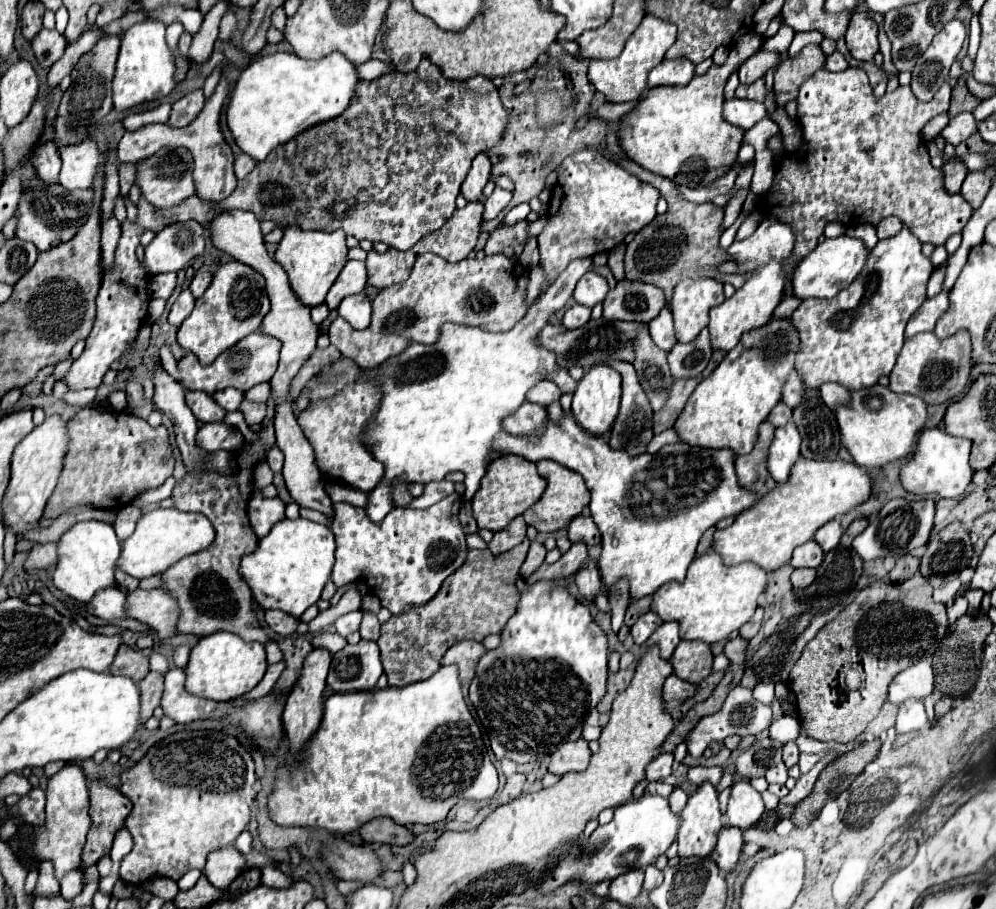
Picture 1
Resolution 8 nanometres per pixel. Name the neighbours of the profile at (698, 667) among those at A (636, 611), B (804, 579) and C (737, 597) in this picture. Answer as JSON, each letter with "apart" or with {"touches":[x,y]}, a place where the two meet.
{"A":"apart","B":"apart","C":{"touches":[696,639]}}

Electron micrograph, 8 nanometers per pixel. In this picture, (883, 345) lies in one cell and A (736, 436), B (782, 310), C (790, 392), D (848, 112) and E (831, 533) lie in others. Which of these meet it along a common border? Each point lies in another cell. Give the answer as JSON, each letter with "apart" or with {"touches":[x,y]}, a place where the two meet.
{"A":{"touches":[799,341]},"B":{"touches":[796,309]},"C":{"touches":[800,377]},"D":{"touches":[913,233]},"E":"apart"}

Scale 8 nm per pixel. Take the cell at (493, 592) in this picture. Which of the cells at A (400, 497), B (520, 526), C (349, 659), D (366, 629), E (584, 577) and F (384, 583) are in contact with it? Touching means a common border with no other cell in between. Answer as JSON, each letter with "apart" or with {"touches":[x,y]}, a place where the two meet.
{"A":"apart","B":{"touches":[507,550]},"C":{"touches":[380,656]},"D":{"touches":[380,633]},"E":"apart","F":{"touches":[438,589]}}

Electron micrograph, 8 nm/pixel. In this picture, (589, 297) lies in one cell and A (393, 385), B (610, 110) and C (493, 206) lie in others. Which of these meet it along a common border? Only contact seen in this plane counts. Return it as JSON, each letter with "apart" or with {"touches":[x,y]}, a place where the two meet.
{"A":{"touches":[577,282]},"B":"apart","C":"apart"}

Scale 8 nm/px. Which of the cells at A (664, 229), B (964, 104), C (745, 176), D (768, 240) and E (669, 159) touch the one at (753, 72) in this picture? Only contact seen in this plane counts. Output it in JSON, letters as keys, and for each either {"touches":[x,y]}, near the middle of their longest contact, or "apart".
{"A":"apart","B":"apart","C":"apart","D":"apart","E":{"touches":[747,58]}}

